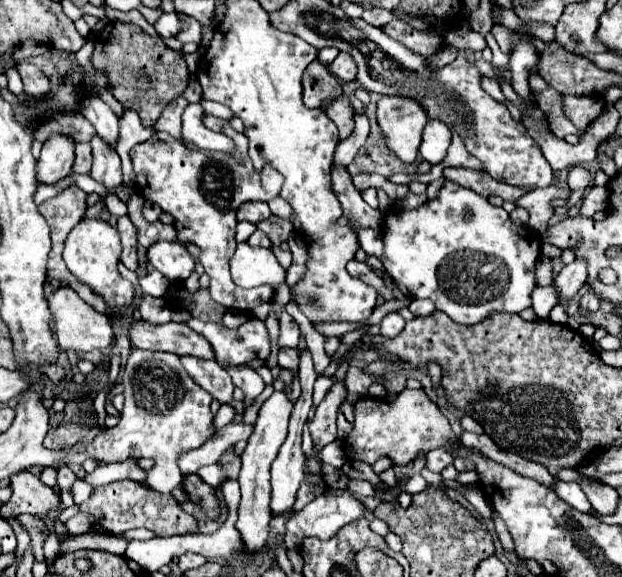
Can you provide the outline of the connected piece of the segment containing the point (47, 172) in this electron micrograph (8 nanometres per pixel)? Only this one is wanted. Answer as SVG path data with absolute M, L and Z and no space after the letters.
M52 135L42 147L38 165L36 165L36 179L42 185L52 185L64 175L72 171L74 163L74 143L64 135Z

